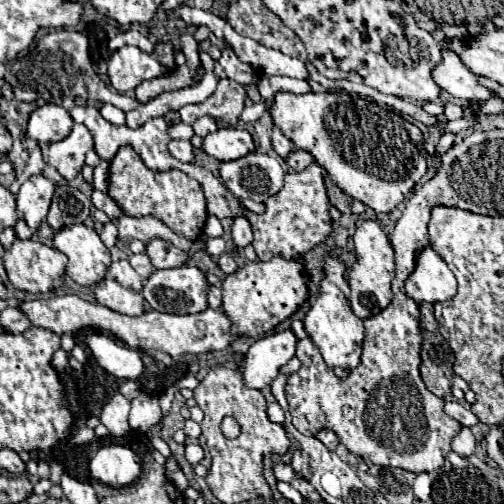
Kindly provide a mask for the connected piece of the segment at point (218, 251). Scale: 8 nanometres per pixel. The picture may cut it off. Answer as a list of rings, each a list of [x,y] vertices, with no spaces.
[[[202,235],[200,239],[206,243],[206,249],[204,249],[204,251],[206,251],[210,257],[214,257],[214,259],[216,259],[216,257],[220,257],[220,255],[224,253],[224,249],[226,249],[224,239],[220,239],[220,237],[218,237],[218,239],[210,239],[210,237]]]

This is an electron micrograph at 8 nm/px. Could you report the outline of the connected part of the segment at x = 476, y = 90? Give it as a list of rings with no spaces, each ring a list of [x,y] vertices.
[[[442,49],[442,57],[444,59],[432,71],[432,77],[452,97],[462,99],[462,101],[480,101],[480,103],[496,97],[494,91],[478,83],[476,75],[468,71],[468,67],[460,61],[460,57],[454,51]]]

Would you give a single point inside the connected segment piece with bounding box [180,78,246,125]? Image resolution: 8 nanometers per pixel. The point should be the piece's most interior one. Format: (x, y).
(227, 101)

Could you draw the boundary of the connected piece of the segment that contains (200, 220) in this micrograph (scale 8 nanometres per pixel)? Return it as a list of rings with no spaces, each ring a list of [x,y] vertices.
[[[120,147],[114,159],[110,161],[108,171],[108,195],[118,203],[118,207],[130,217],[152,215],[168,225],[174,233],[194,241],[202,235],[206,223],[206,199],[202,187],[196,179],[188,177],[178,169],[168,171],[150,171],[142,163],[140,155],[132,147]]]

